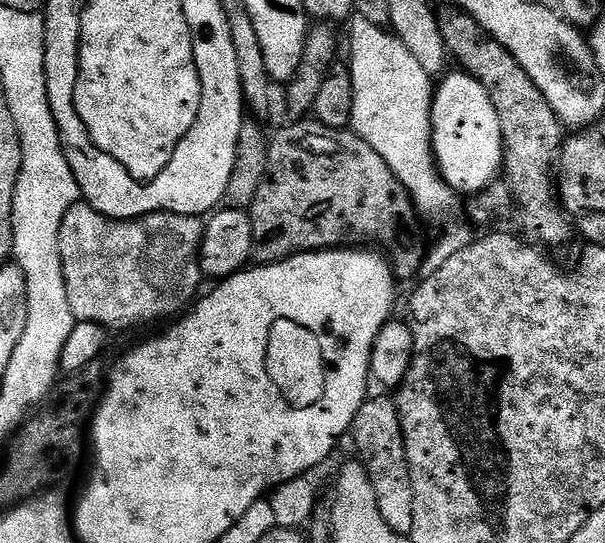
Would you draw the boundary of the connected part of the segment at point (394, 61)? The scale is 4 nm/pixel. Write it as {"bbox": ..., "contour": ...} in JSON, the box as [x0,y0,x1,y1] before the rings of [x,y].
{"bbox":[347,17,475,276],"contour":[[[358,17],[349,25],[347,66],[355,85],[352,130],[360,139],[367,141],[367,145],[371,145],[383,161],[387,161],[391,173],[395,173],[397,180],[413,196],[416,210],[420,214],[422,211],[431,222],[441,223],[441,232],[429,256],[424,256],[420,269],[422,276],[433,275],[443,269],[455,253],[467,249],[475,238],[474,228],[464,218],[457,219],[453,212],[455,192],[441,178],[433,157],[434,80],[419,66],[419,61],[411,57],[396,35],[386,28]]]}

